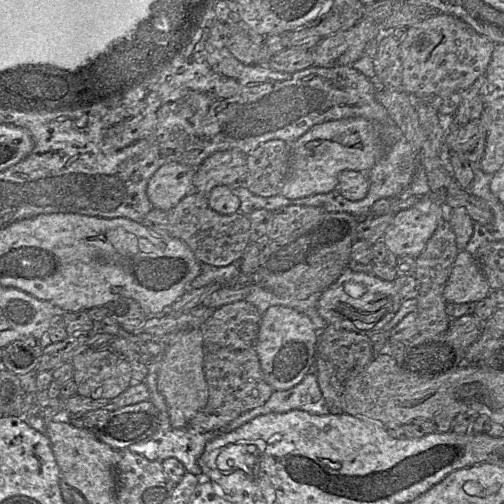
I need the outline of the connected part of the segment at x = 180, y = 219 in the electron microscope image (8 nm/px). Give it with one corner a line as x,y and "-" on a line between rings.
196,191
185,196
167,214
173,225
173,237
182,240
201,264
221,267
238,262
249,245
247,216
239,212
231,215
219,214
210,208
207,196

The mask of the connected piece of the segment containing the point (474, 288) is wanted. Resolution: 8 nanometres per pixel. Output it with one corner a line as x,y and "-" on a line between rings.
459,251
445,284
443,296
454,304
476,303
491,291
487,279
472,254

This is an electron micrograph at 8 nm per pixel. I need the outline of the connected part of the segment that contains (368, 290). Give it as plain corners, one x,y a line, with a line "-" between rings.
345,268
337,280
318,295
317,309
327,325
371,336
393,318
402,301
393,281

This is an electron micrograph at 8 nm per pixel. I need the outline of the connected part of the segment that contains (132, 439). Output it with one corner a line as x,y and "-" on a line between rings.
146,400
108,413
91,430
99,440
111,448
123,450
149,438
159,427
160,412

